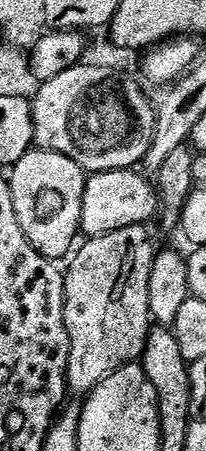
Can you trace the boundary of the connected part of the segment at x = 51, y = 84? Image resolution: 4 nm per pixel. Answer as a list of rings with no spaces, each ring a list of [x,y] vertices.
[[[77,65],[58,73],[58,77],[43,80],[40,91],[32,99],[35,146],[70,157],[70,161],[77,163],[85,173],[126,171],[143,164],[150,149],[150,141],[154,141],[156,107],[148,100],[147,93],[140,88],[141,80],[131,79],[123,73],[120,69]]]

